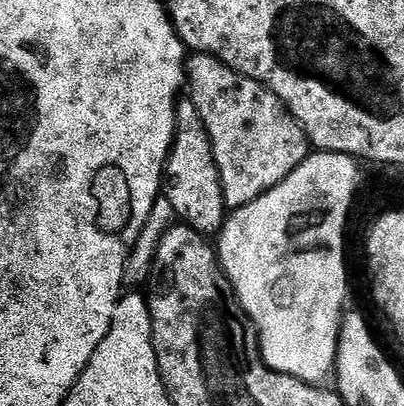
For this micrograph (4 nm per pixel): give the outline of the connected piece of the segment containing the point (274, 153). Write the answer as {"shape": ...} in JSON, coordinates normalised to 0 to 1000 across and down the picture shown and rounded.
{"shape":[[[475,131],[460,145],[460,214],[505,300],[567,512],[606,510],[762,389],[762,335],[693,241],[639,200],[592,185],[525,135]]]}

